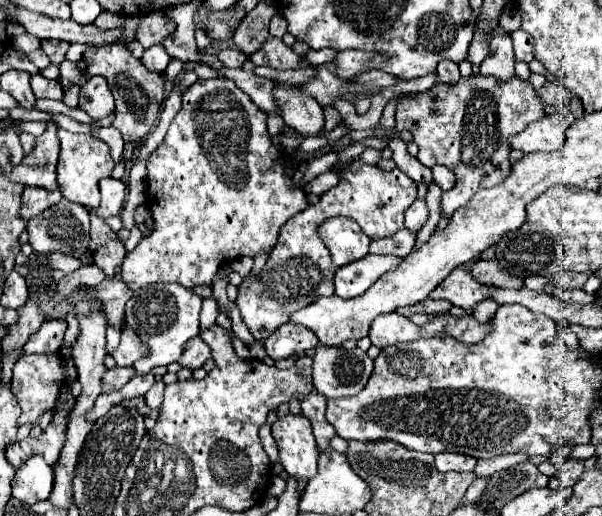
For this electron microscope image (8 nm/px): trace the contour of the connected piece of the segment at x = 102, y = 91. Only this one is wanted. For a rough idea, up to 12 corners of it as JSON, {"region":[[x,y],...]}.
{"region":[[105,77],[81,85],[79,107],[93,119],[115,111]]}

